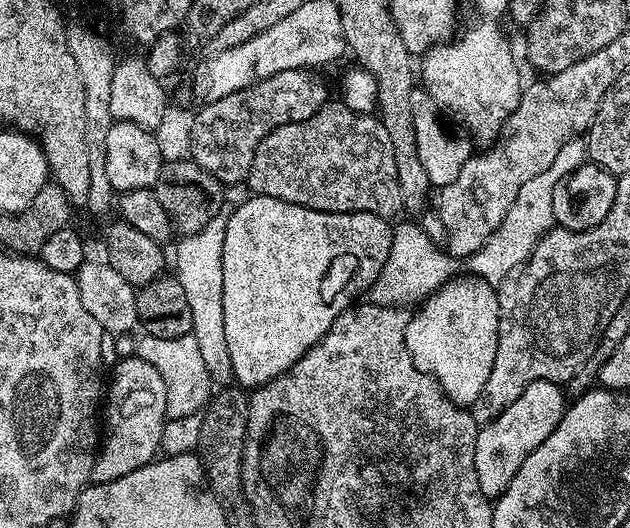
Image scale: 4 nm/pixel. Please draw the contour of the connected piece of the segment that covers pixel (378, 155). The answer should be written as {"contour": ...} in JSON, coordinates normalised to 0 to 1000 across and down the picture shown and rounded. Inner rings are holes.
{"contour":[[[516,195],[492,225],[454,233],[403,286],[403,309],[394,326],[392,356],[408,373],[433,373],[454,384],[478,388],[513,403],[586,403],[622,415],[637,402],[632,322],[625,316],[625,278],[619,278],[619,256],[606,241],[602,220],[590,214],[563,214],[544,195]]]}

